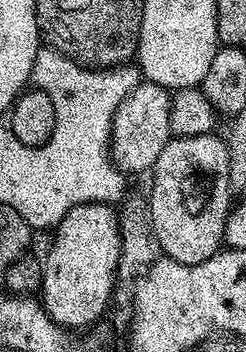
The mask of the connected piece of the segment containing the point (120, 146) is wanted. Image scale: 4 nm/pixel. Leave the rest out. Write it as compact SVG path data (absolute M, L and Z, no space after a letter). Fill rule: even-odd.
M144 79L121 102L117 114L111 123L111 139L109 155L112 165L124 174L131 172L150 173L157 158L161 155L166 144L173 137L171 130L171 101L172 93L161 85Z

